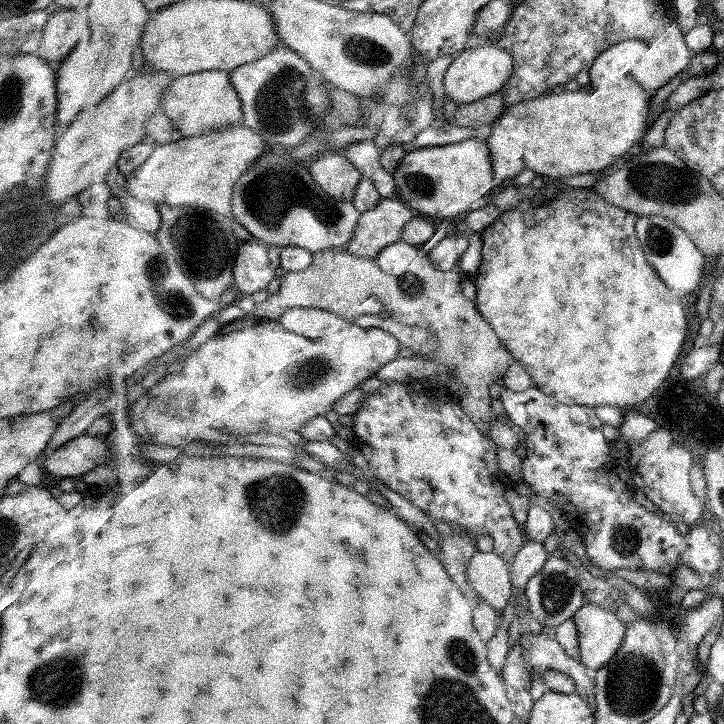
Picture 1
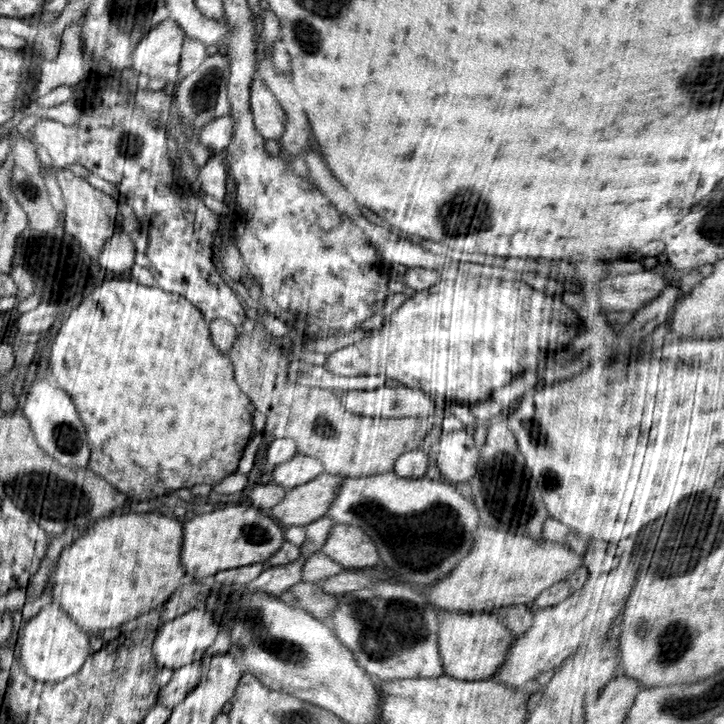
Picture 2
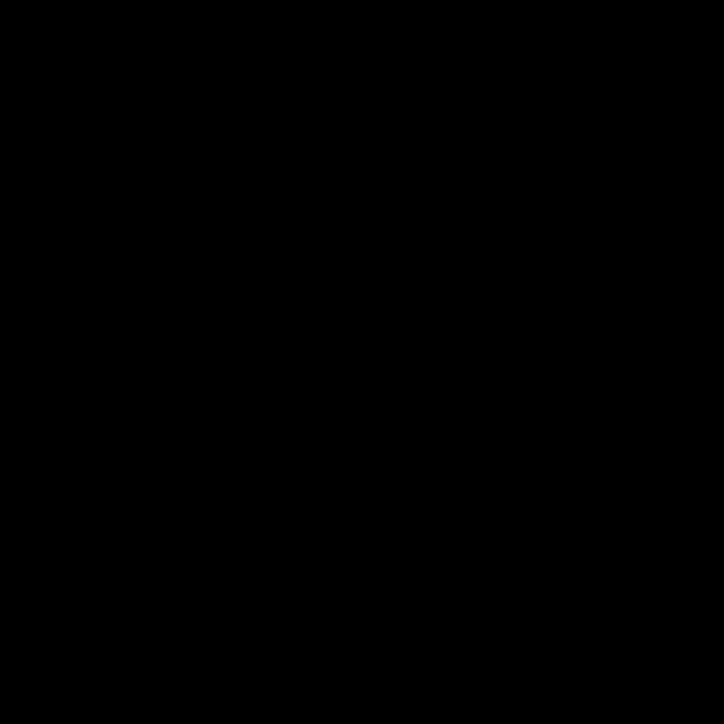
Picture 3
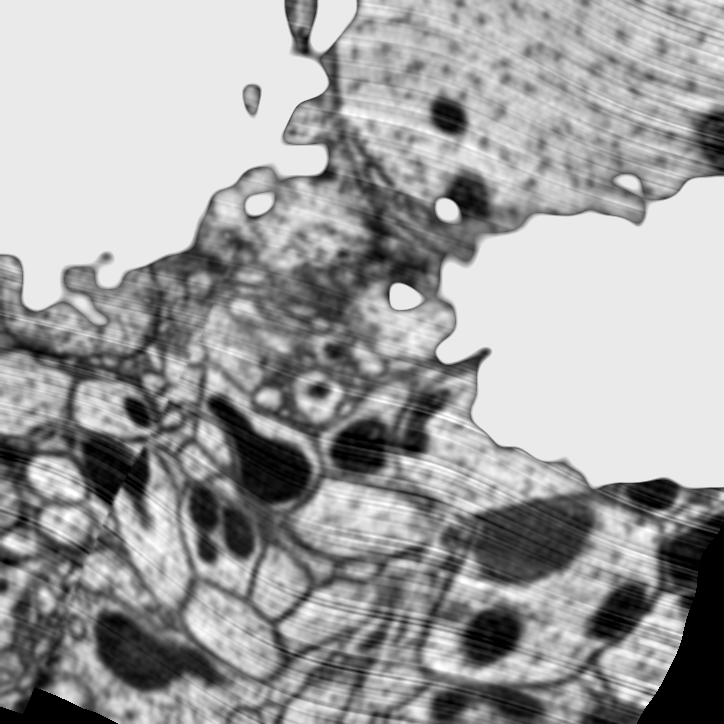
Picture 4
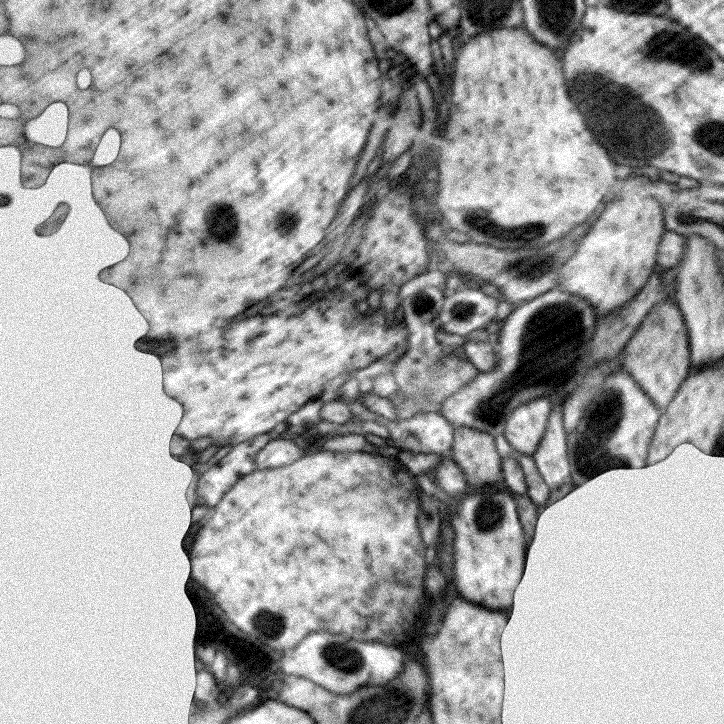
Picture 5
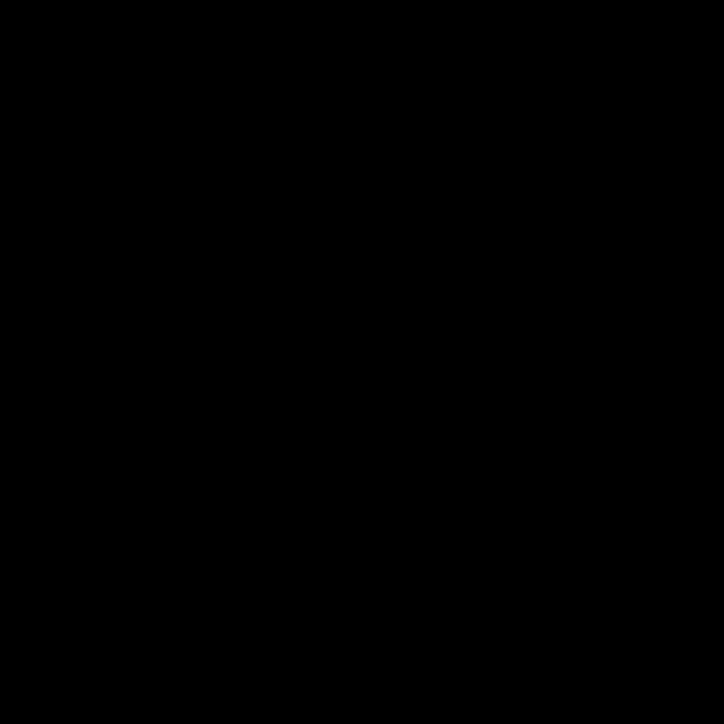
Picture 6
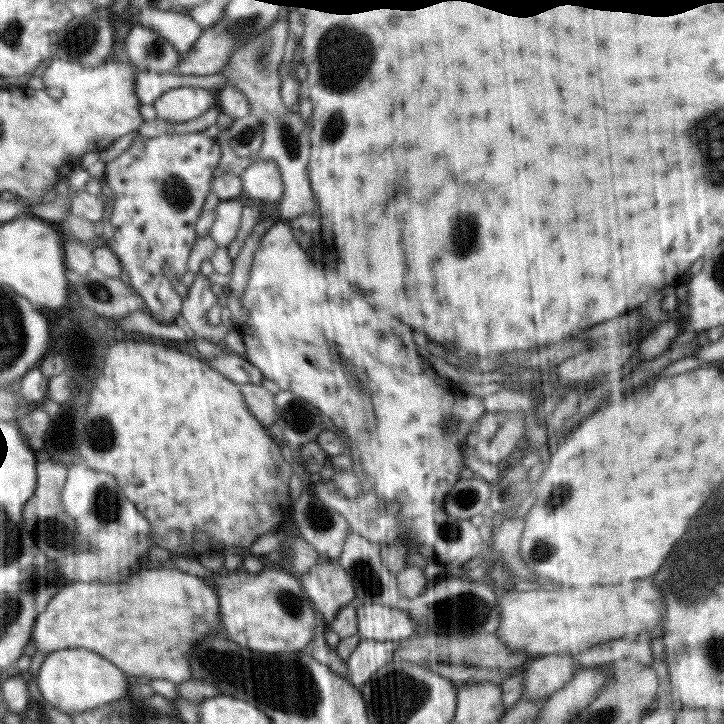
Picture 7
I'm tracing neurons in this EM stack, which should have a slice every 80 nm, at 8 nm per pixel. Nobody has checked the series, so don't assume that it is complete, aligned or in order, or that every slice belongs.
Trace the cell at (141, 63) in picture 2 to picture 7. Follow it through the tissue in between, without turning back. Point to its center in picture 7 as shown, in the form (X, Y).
(180, 104)

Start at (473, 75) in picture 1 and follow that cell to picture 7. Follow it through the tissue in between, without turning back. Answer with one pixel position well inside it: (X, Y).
(231, 721)

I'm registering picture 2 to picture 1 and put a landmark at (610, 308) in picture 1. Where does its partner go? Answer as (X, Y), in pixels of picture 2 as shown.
(127, 380)

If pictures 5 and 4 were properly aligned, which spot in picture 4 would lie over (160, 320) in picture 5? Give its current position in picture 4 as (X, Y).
(347, 86)

